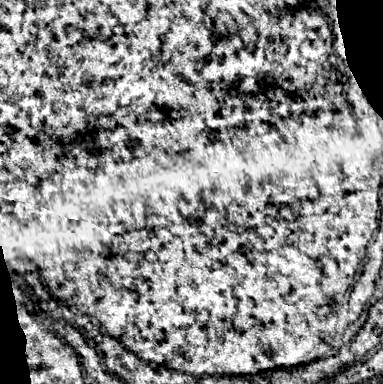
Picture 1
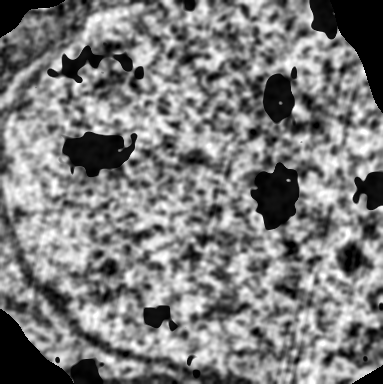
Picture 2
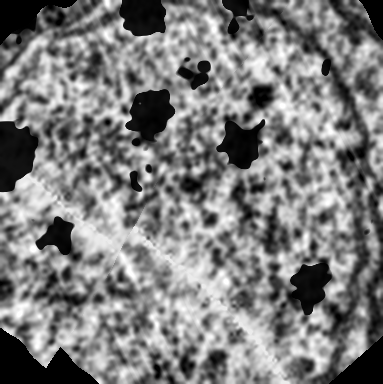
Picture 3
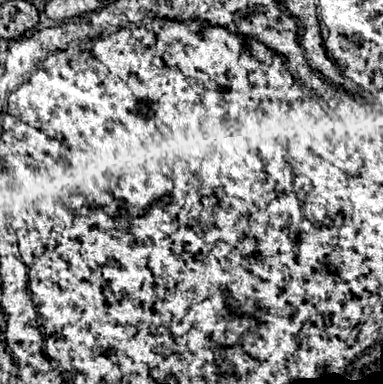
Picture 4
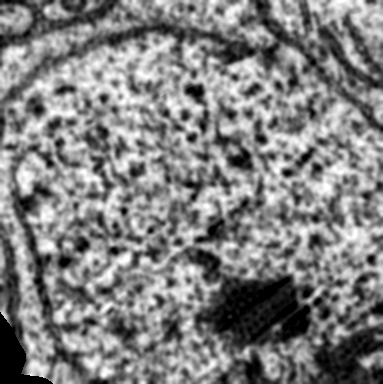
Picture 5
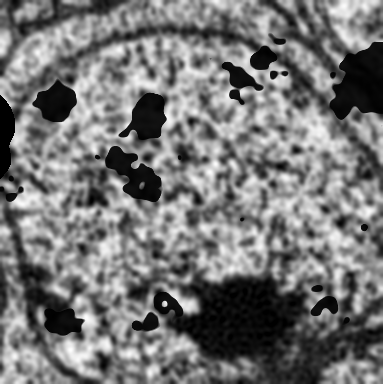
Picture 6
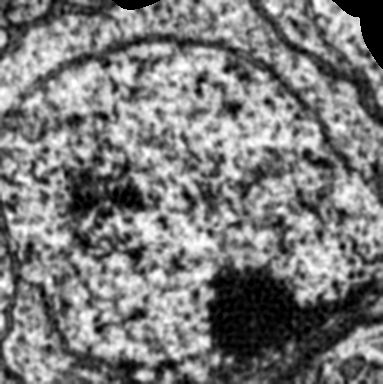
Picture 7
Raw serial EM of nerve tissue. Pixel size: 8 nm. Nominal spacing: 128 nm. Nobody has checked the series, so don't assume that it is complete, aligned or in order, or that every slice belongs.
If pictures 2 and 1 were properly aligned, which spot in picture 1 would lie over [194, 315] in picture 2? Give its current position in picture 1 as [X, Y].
[116, 266]

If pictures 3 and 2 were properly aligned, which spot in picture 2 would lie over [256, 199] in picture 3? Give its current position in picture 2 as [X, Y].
[195, 260]

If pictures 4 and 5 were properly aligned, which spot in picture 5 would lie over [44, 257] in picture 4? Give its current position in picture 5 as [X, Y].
[53, 252]

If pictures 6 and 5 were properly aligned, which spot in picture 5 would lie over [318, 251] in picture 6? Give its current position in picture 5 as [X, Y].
[336, 244]

